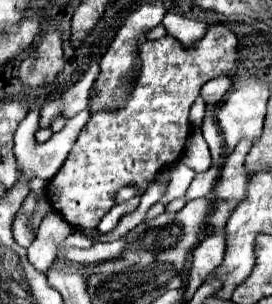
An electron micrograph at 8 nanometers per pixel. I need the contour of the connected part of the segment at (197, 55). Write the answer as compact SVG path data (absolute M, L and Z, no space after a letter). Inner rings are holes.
M212 24L210 30L206 32L206 36L192 48L184 48L176 38L172 36L164 36L160 40L144 40L138 46L138 54L142 60L142 68L140 68L140 76L138 82L134 86L134 90L130 92L128 100L124 102L122 108L116 110L100 110L94 112L88 120L88 124L84 126L84 130L78 136L78 142L74 144L68 160L64 162L64 166L60 168L60 172L52 178L52 182L48 184L48 198L50 204L54 206L56 212L60 212L64 216L66 222L70 222L72 226L78 228L94 228L98 226L98 222L102 220L102 216L114 206L114 192L122 186L136 186L140 192L146 190L146 186L150 184L150 180L154 180L154 176L172 166L176 160L180 160L180 156L184 154L186 148L186 140L192 132L190 120L188 120L188 112L192 102L196 100L196 96L200 94L200 88L220 76L220 74L228 74L232 76L236 72L236 36L222 24ZM114 120L120 120L120 126L114 126Z

